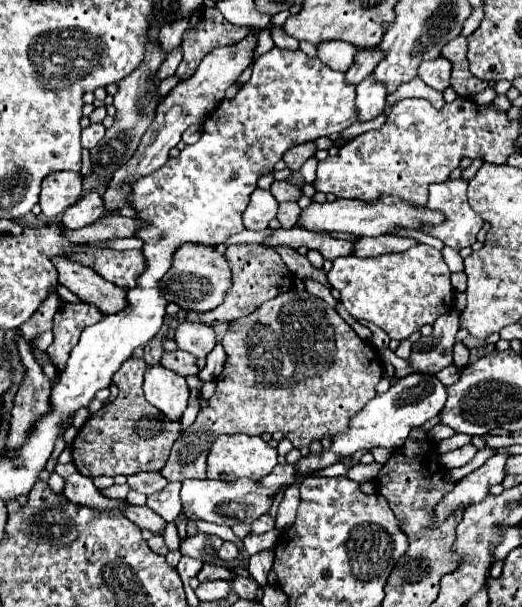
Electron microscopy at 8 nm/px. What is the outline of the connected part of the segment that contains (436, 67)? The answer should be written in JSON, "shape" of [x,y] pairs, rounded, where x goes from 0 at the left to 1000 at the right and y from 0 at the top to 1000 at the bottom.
{"shape":[[[843,92],[828,102],[808,102],[801,112],[801,129],[824,145],[851,152],[862,142],[862,112],[862,102]]]}

